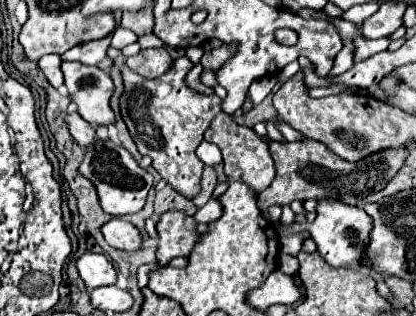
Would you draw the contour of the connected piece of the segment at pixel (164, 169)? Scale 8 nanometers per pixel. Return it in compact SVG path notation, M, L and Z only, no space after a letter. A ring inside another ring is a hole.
M184 55L174 59L172 67L158 79L146 79L124 65L124 93L120 97L120 113L134 143L138 145L138 151L152 157L152 167L162 175L162 179L188 199L200 191L200 177L204 169L204 163L196 157L196 147L202 143L210 121L222 111L222 99L218 95L202 95L186 85L184 79L190 69L192 63ZM164 87L170 87L172 91L166 95Z

